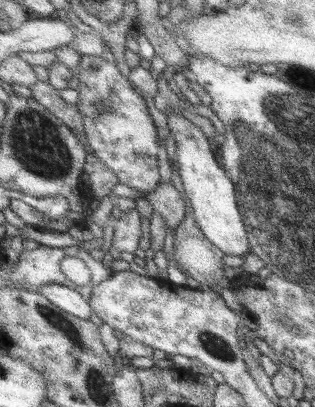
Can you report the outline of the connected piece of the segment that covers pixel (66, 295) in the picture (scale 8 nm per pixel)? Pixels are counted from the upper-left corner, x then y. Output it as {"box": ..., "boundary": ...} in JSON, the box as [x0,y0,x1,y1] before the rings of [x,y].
{"box":[38,283,93,320],"boundary":[[[47,283],[38,290],[44,294],[54,305],[63,309],[66,313],[72,314],[83,320],[90,320],[93,309],[90,301],[87,300],[78,290],[71,287],[53,283]]]}

